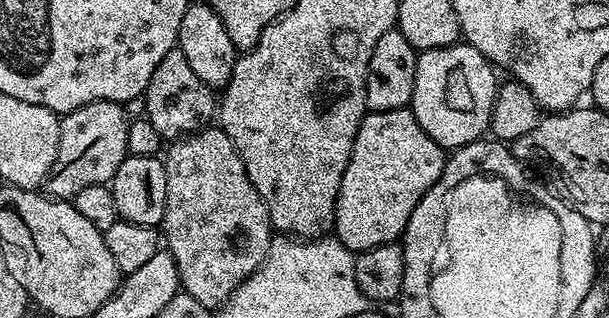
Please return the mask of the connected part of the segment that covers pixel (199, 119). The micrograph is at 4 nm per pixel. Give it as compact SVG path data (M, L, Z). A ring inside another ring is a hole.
M179 48L166 52L158 68L154 68L154 76L150 76L150 84L144 89L142 98L144 102L143 113L154 124L160 133L161 139L179 140L201 128L207 127L213 121L218 110L218 98L213 87L207 86L198 80L194 68L182 56Z

